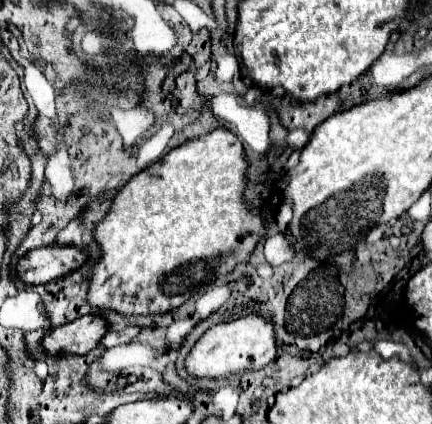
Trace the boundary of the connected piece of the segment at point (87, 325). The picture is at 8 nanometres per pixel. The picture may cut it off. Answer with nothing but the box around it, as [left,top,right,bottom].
[41,316,107,356]

